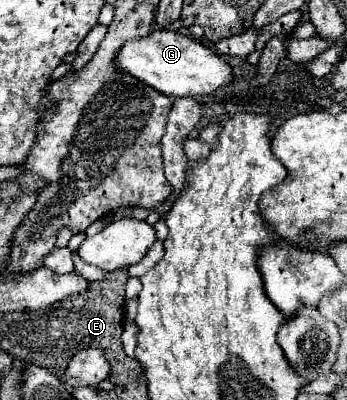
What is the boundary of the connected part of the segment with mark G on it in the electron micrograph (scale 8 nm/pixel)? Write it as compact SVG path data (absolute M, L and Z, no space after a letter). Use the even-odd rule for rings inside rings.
M153 31L147 39L127 41L117 57L117 67L173 97L203 97L233 81L231 65L203 43L173 31Z

